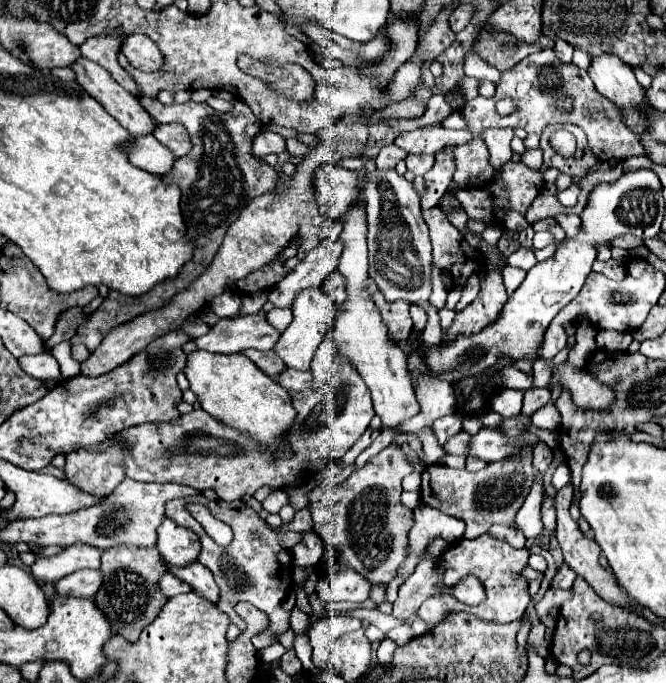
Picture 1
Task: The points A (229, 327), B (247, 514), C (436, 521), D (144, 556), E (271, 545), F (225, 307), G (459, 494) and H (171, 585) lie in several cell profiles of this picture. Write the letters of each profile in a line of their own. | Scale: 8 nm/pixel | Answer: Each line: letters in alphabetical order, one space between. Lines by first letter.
A
B E
C
D
F
G
H

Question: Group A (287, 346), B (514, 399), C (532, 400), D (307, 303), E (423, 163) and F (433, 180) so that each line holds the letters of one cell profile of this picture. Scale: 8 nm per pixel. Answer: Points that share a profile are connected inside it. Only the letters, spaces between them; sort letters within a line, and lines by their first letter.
A D
B
C
E
F

